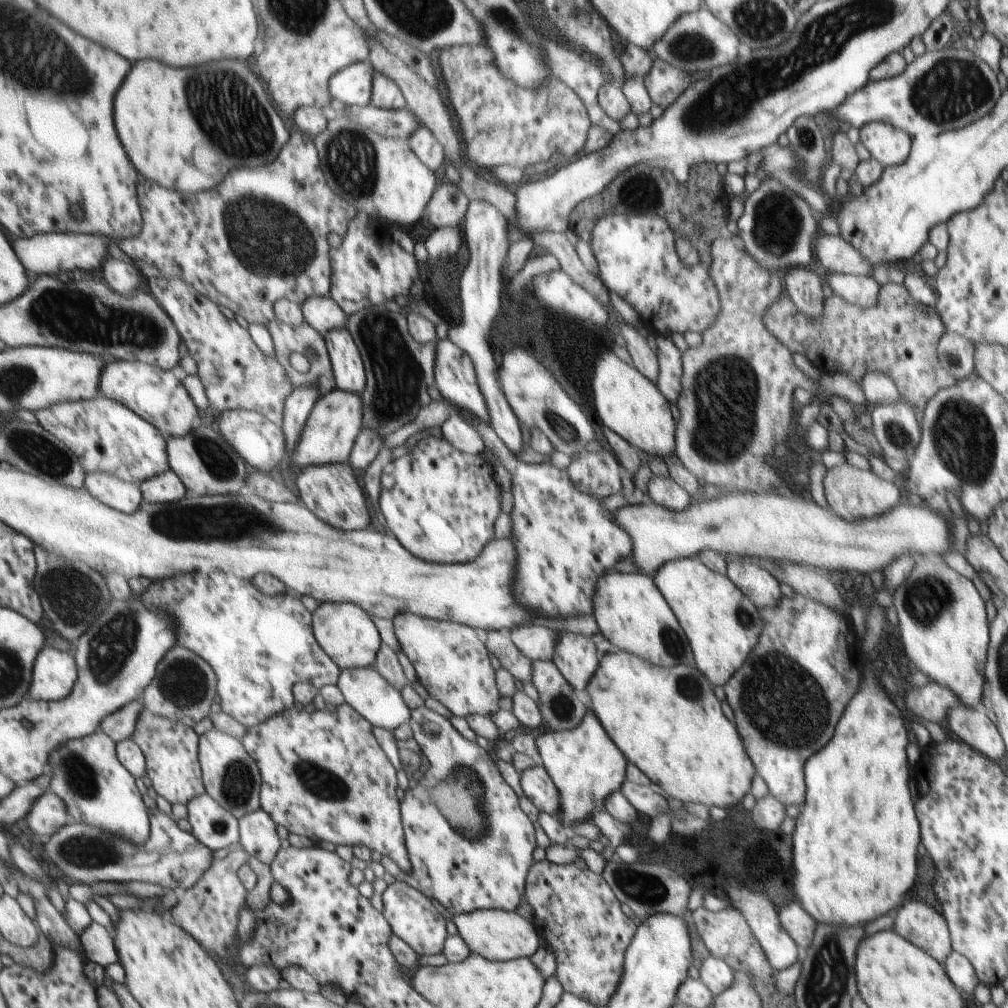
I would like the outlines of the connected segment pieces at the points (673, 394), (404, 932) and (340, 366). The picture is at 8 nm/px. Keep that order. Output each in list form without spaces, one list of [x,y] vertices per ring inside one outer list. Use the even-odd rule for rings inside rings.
[[[653,336],[657,341],[657,358],[660,364],[660,378],[657,385],[661,387],[661,393],[671,404],[677,404],[680,396],[683,356],[680,356],[676,346],[672,344],[670,336]]]
[[[395,881],[387,885],[381,894],[383,900],[383,914],[392,927],[393,934],[399,936],[410,948],[419,955],[438,954],[443,952],[442,944],[445,944],[446,922],[444,916],[436,910],[436,906],[428,900],[428,896],[409,883]]]
[[[349,327],[335,328],[327,332],[326,338],[339,388],[362,394],[368,379],[353,332]]]

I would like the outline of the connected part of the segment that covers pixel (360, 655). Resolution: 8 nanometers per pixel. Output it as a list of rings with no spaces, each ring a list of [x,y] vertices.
[[[321,603],[314,615],[318,640],[342,669],[361,669],[374,664],[380,648],[380,634],[363,607],[356,603]]]

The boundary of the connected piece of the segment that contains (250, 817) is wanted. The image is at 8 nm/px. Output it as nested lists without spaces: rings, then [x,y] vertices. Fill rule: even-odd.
[[[263,808],[247,814],[241,821],[241,844],[252,856],[272,864],[282,848],[278,823]]]

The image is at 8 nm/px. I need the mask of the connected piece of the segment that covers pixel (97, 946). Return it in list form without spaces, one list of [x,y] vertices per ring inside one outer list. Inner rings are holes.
[[[94,921],[84,931],[81,938],[84,948],[88,952],[88,958],[92,962],[100,963],[106,968],[116,964],[118,961],[121,962],[116,946],[117,936],[114,936],[108,928]]]

